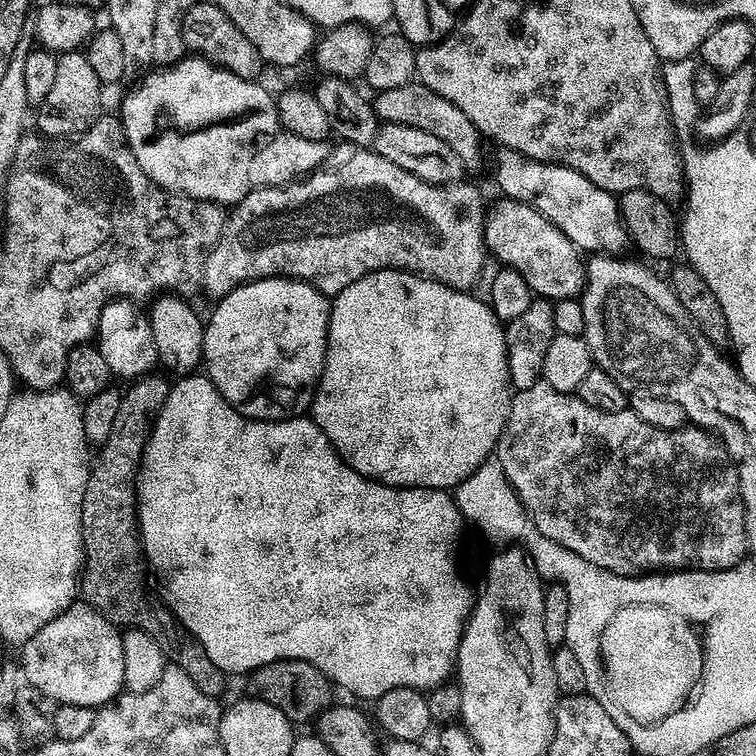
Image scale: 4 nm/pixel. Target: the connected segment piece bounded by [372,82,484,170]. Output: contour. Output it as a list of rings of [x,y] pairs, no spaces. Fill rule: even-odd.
[[[413,82],[406,86],[394,86],[394,90],[377,92],[372,100],[372,108],[376,111],[377,121],[414,126],[418,130],[426,130],[426,134],[434,134],[434,138],[442,138],[442,142],[446,142],[446,146],[450,146],[450,150],[458,154],[465,169],[472,170],[484,160],[484,148],[480,145],[482,137],[470,118],[466,118],[466,114],[462,114],[462,110],[458,110],[454,102],[434,94],[434,90],[430,90],[425,84]]]

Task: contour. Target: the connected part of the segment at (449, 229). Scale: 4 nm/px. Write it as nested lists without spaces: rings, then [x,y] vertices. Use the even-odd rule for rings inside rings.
[[[340,142],[337,145],[333,152],[331,149],[327,153],[324,163],[319,168],[311,174],[305,175],[299,182],[256,188],[250,194],[246,194],[246,198],[242,198],[240,203],[227,213],[220,237],[212,248],[207,249],[204,257],[202,288],[205,288],[212,295],[212,298],[230,294],[238,285],[247,281],[268,280],[272,276],[283,276],[289,280],[304,280],[306,283],[314,285],[322,295],[334,298],[339,292],[346,290],[346,286],[350,286],[350,282],[383,268],[398,268],[405,272],[414,272],[418,276],[436,280],[439,284],[461,290],[471,289],[479,281],[480,271],[484,269],[486,263],[486,249],[484,247],[486,203],[484,204],[483,194],[474,185],[464,184],[465,182],[428,184],[422,178],[402,170],[402,166],[394,166],[394,162],[382,158],[382,154],[378,154],[371,147],[357,146],[347,142]]]

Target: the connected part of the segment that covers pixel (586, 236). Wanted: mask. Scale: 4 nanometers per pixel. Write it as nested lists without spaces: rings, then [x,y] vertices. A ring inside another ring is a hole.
[[[509,148],[503,149],[499,153],[501,156],[496,162],[496,184],[501,188],[503,195],[509,200],[520,200],[523,204],[528,204],[534,210],[538,210],[570,242],[577,248],[588,254],[620,254],[623,248],[630,244],[628,229],[625,227],[624,219],[620,216],[620,205],[617,197],[611,192],[602,190],[590,182],[578,170],[566,168],[563,164],[543,164],[541,160],[530,160],[521,152],[515,152]]]

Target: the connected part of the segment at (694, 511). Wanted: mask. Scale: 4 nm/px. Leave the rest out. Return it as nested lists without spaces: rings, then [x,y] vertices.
[[[541,378],[534,386],[521,388],[513,395],[506,426],[502,430],[500,441],[496,444],[494,459],[502,462],[502,470],[506,470],[506,478],[514,486],[518,498],[528,512],[528,517],[543,536],[550,538],[550,542],[558,542],[558,546],[566,546],[566,550],[586,558],[586,562],[594,562],[594,566],[617,572],[620,576],[660,574],[665,570],[723,572],[741,563],[749,555],[744,521],[744,499],[739,496],[740,476],[736,473],[736,461],[724,449],[723,440],[704,427],[662,429],[638,418],[638,414],[632,411],[631,407],[617,412],[598,410],[590,406],[590,402],[582,402],[582,398],[578,395],[554,390],[554,386],[550,386]]]

